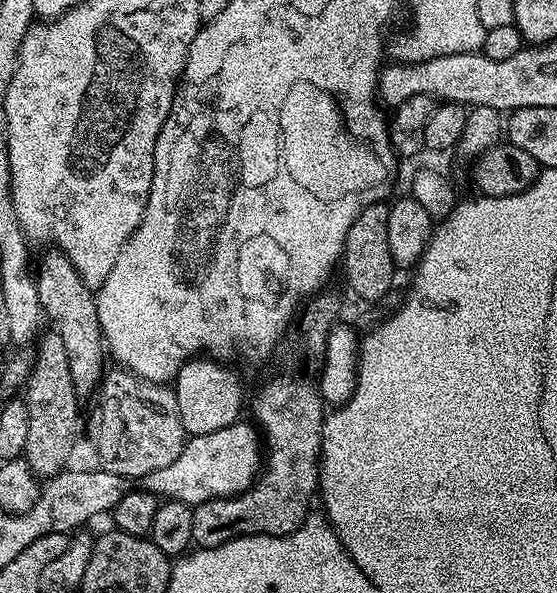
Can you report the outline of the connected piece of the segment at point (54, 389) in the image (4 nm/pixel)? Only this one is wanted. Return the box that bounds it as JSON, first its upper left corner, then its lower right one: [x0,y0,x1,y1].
[22,331,81,479]

